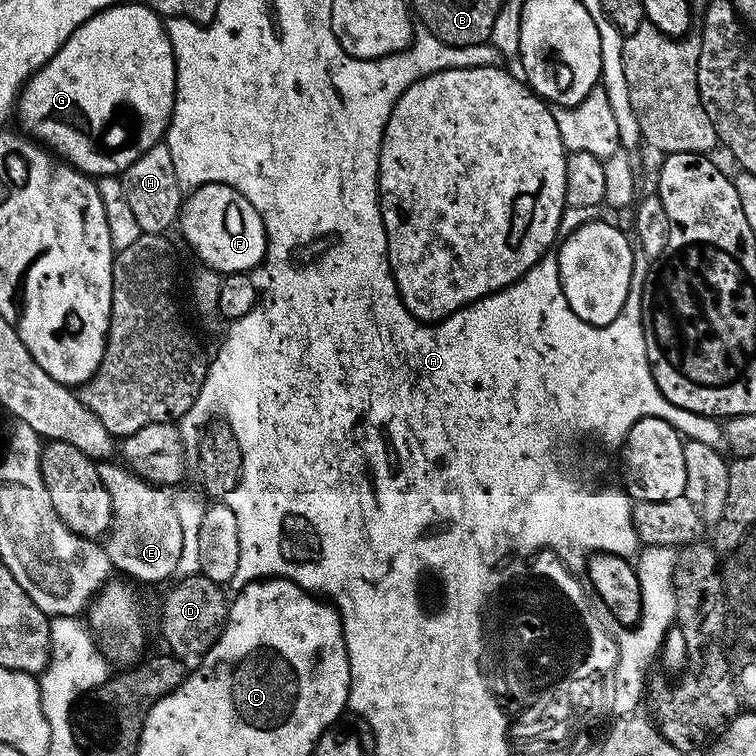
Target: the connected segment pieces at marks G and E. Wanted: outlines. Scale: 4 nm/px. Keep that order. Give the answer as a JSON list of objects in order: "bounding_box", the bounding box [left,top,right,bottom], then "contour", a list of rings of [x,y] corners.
[{"bounding_box":[18,2,176,178],"contour":[[[120,2],[83,24],[51,62],[24,85],[18,101],[18,120],[20,116],[19,127],[31,139],[85,176],[120,178],[142,154],[167,137],[175,105],[176,55],[165,21],[147,3]]]},{"bounding_box":[99,463,183,584],"contour":[[[101,463],[99,470],[112,506],[110,555],[113,565],[133,576],[128,577],[133,581],[145,580],[148,584],[160,584],[175,577],[182,559],[183,536],[173,497],[167,496],[163,487],[137,478],[125,467],[114,468],[108,463]]]}]

